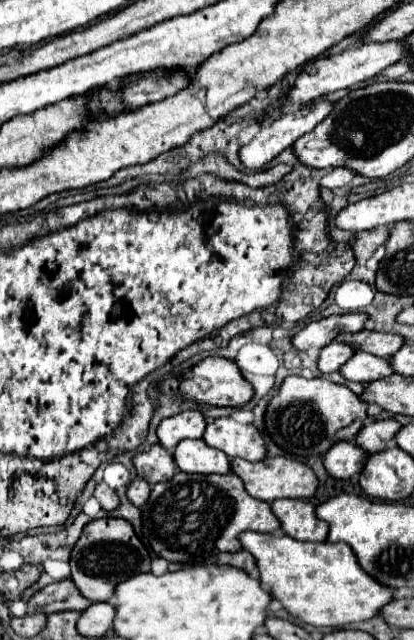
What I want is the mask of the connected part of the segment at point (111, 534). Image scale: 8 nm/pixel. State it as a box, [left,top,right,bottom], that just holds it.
[71,518,151,602]

